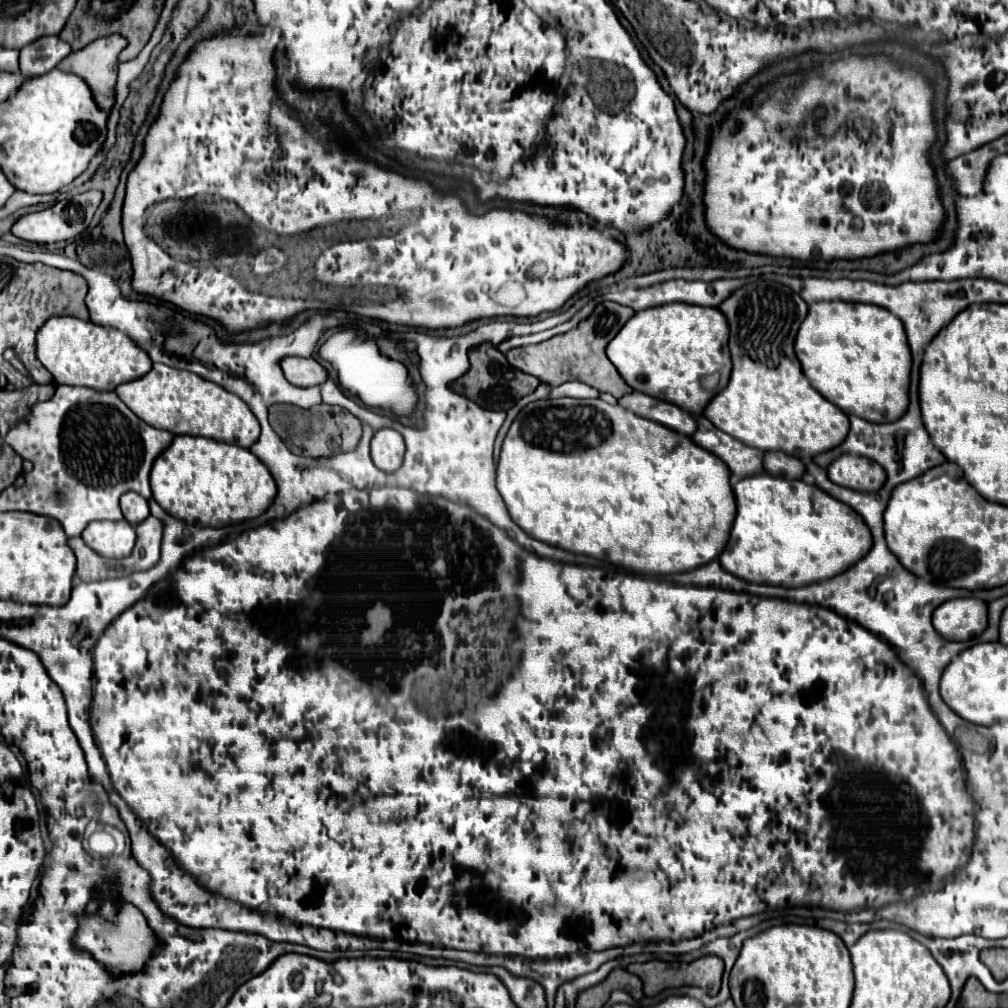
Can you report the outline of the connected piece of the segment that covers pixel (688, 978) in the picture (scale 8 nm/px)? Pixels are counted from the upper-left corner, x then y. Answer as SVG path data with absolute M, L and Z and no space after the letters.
M706 955L684 967L682 985L702 987L708 995L714 997L720 989L722 973L724 973L724 963L714 955Z

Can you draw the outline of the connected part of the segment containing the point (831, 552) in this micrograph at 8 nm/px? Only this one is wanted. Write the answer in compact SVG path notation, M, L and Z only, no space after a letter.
M760 473L736 483L734 495L738 513L720 563L744 581L802 587L836 577L870 551L870 529L862 517L816 485Z

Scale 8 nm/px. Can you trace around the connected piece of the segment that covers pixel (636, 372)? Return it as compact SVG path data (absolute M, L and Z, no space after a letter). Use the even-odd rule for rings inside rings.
M668 303L660 307L652 307L646 311L638 311L622 329L620 333L610 341L606 353L618 373L622 373L622 379L640 393L646 393L650 397L658 397L660 401L670 401L682 409L686 409L692 415L698 415L704 411L704 407L710 403L710 399L722 391L728 385L730 379L730 357L724 357L724 349L728 343L728 325L726 317L714 307L698 307L698 305L686 305L686 303ZM718 373L718 383L714 387L714 393L704 391L702 377Z

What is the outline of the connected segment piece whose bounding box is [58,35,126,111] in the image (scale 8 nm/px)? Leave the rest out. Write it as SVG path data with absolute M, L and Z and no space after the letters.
M120 35L100 37L88 43L84 49L62 59L62 65L58 65L58 69L82 77L94 93L94 103L98 103L100 109L110 111L118 71L118 55L124 47L126 39Z

